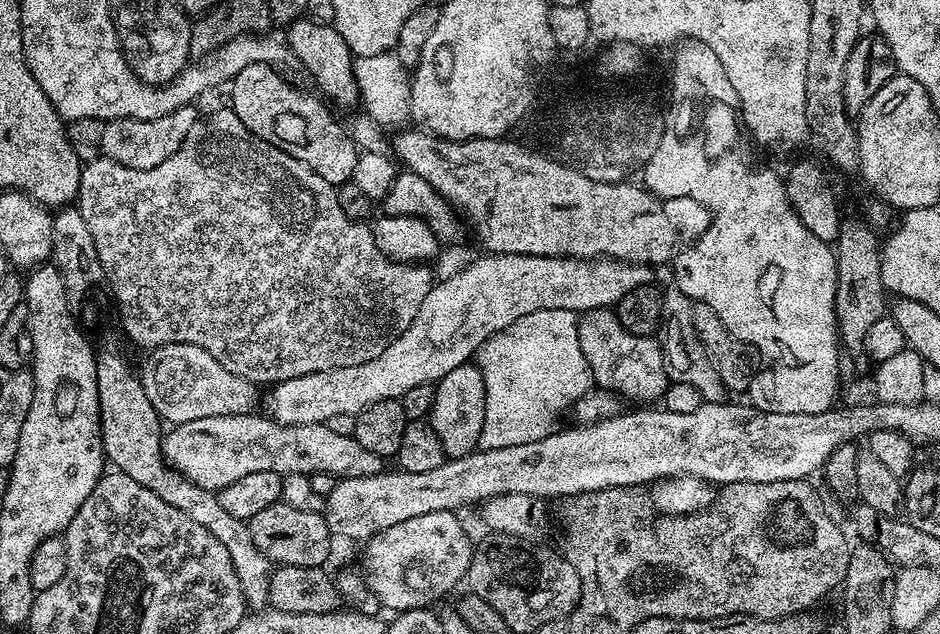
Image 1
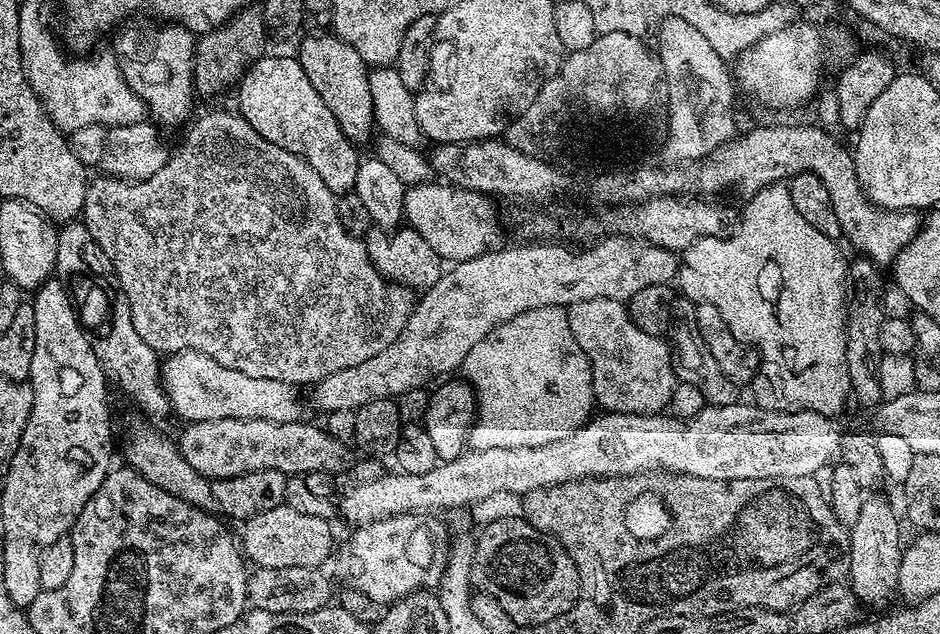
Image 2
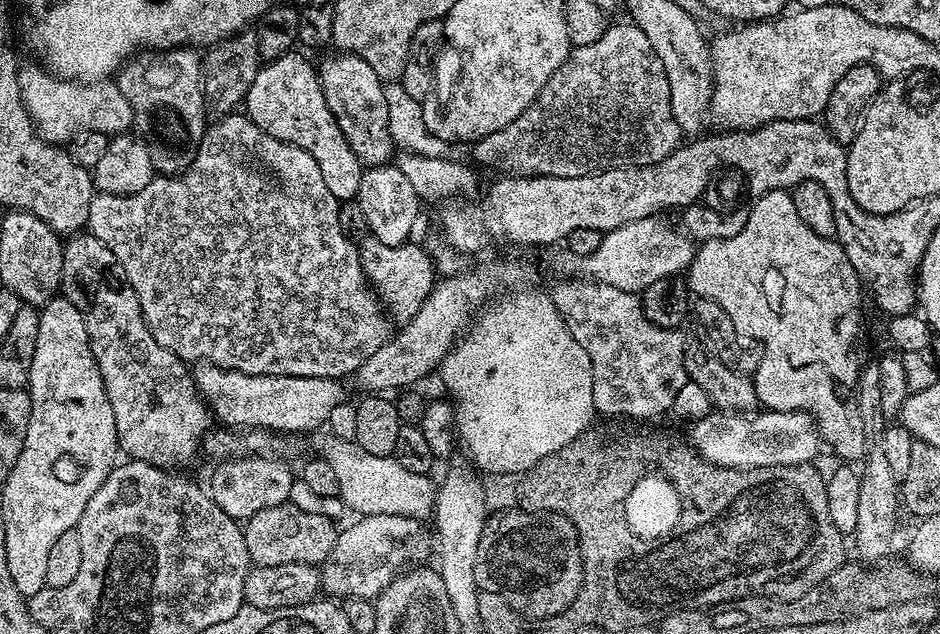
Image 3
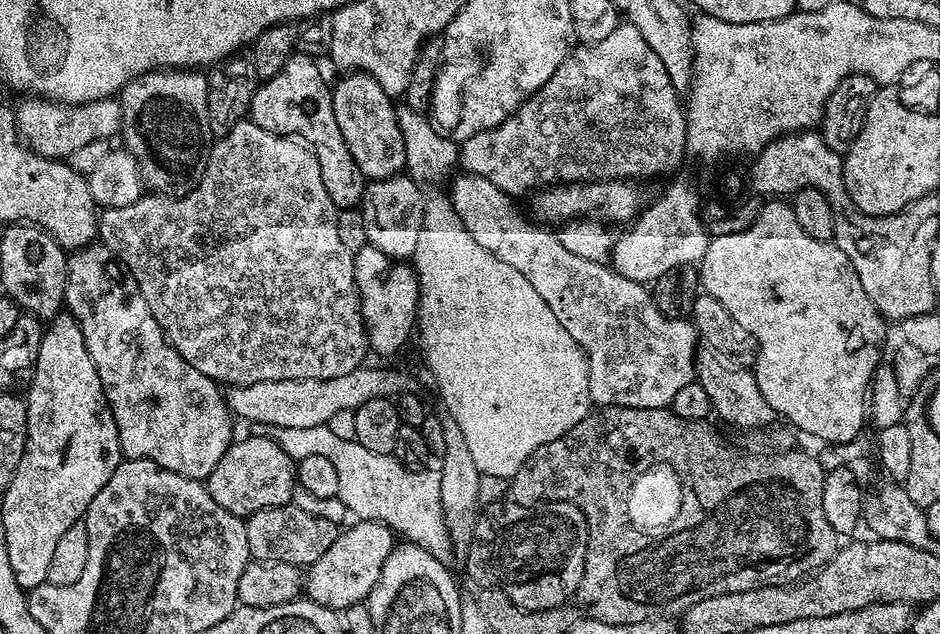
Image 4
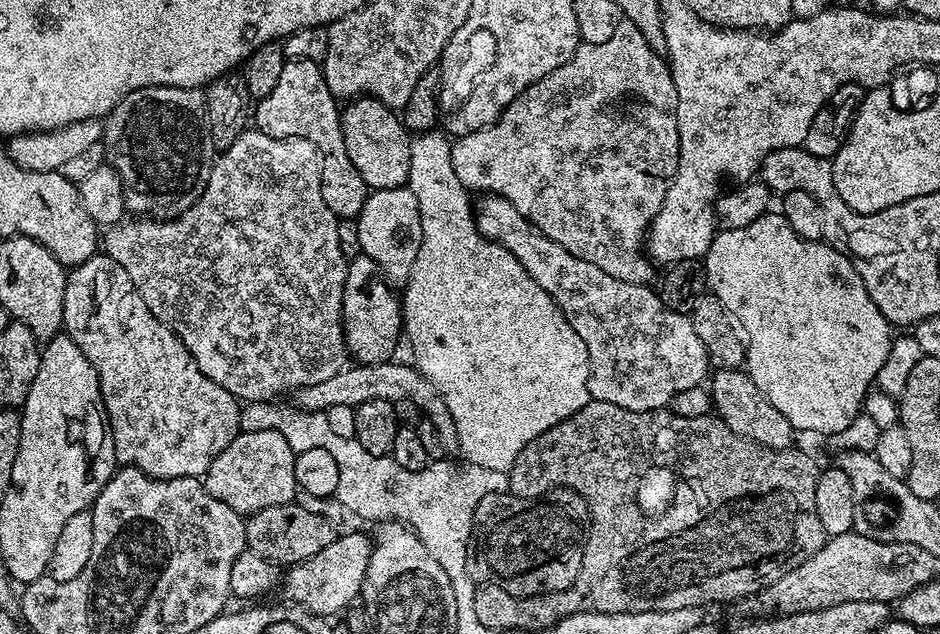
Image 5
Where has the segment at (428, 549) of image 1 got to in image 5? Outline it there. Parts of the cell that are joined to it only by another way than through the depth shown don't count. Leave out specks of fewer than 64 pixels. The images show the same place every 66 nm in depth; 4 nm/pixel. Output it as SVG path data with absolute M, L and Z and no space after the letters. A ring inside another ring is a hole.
M358 531L354 534L337 536L334 542L330 542L330 546L326 546L326 550L318 550L318 554L314 554L314 558L306 558L301 564L291 565L282 580L282 593L284 592L285 598L288 599L285 601L325 618L332 618L335 612L343 613L355 601L352 599L355 596L357 599L361 595L366 572L370 566L373 541L369 537L367 540L364 535L363 531Z

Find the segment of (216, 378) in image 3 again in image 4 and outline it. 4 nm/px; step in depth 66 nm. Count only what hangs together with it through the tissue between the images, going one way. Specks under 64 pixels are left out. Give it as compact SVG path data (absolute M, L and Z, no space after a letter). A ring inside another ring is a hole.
M368 367L355 368L350 370L350 374L342 374L339 378L302 378L238 384L227 389L228 409L232 411L233 417L240 419L241 416L252 424L268 424L271 429L322 426L330 418L334 418L338 410L355 412L358 406L362 406L362 402L370 402L370 398L386 400L413 391L414 385L406 373Z

